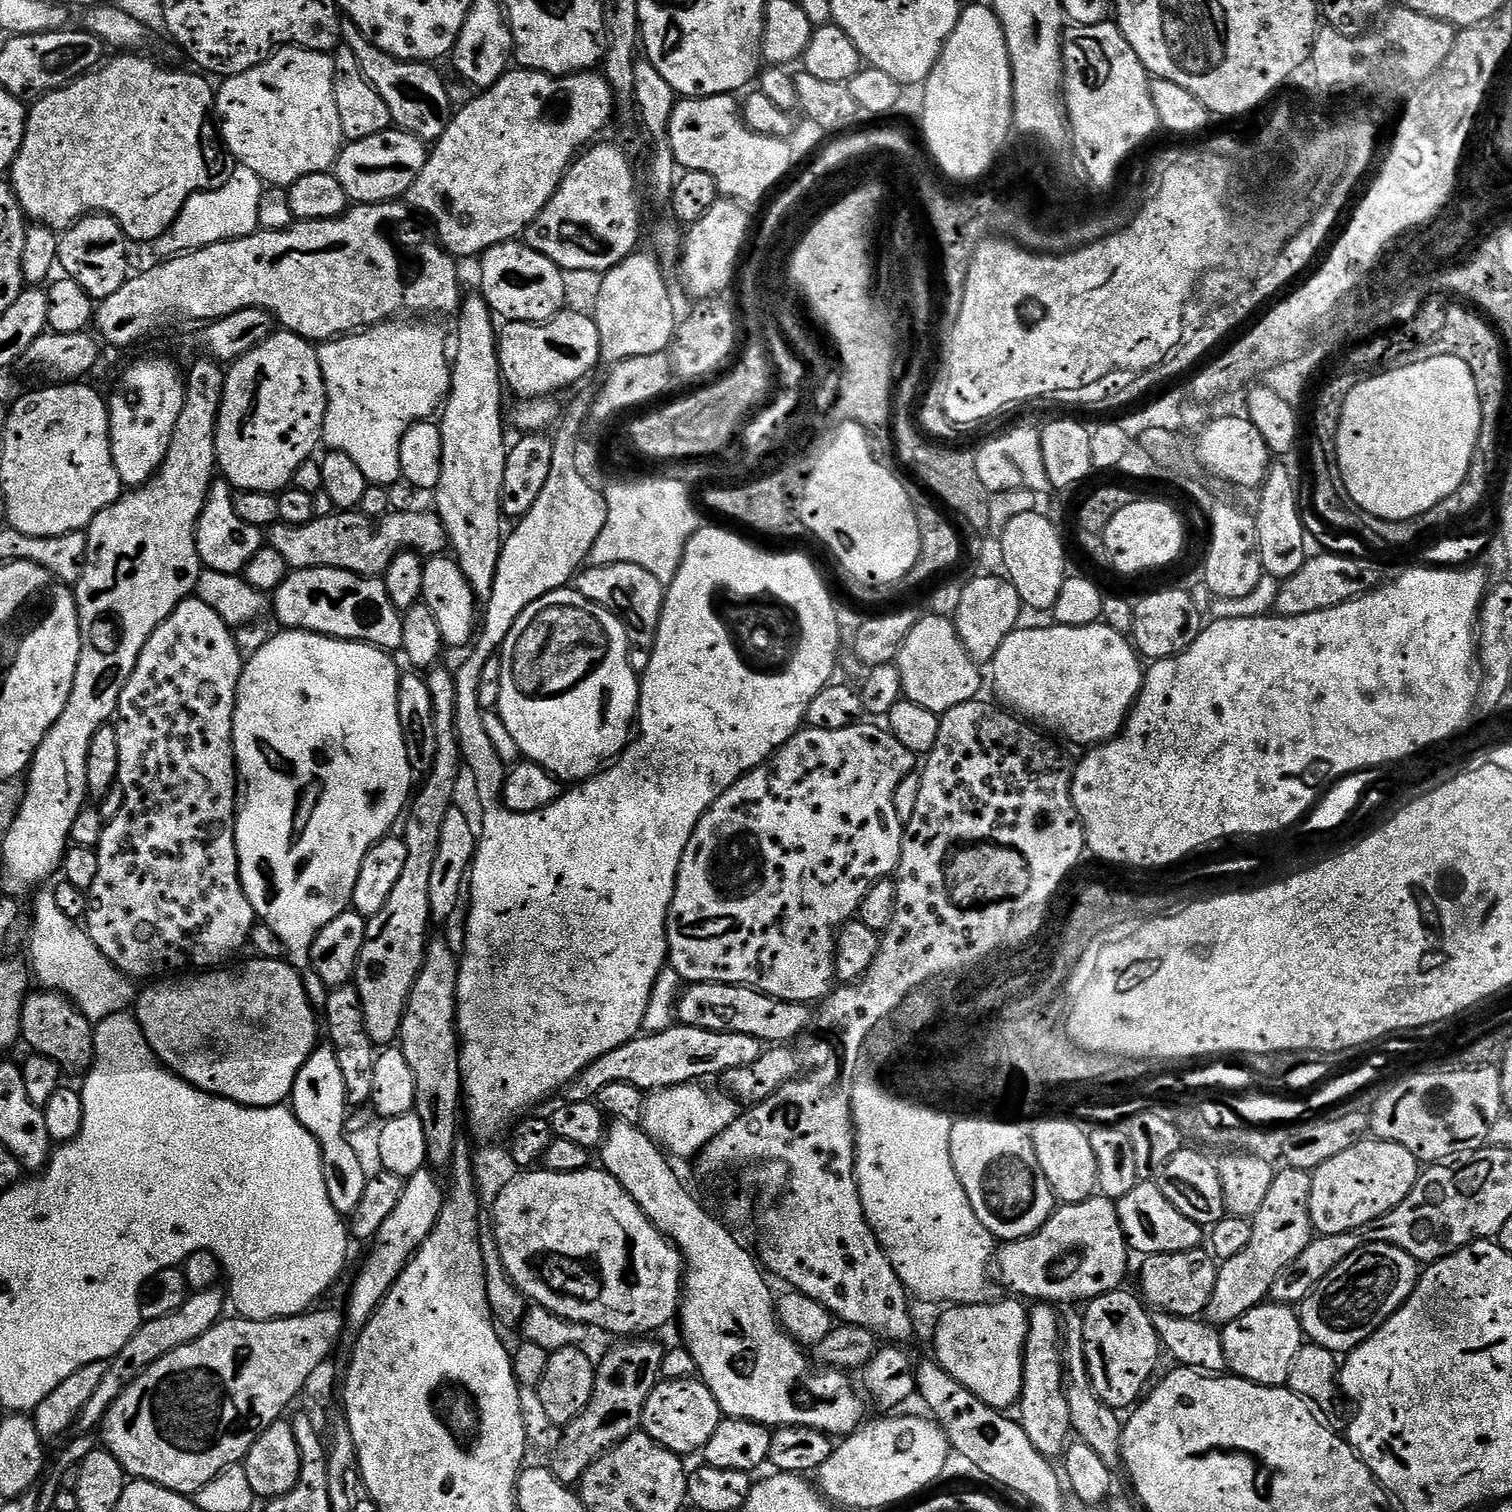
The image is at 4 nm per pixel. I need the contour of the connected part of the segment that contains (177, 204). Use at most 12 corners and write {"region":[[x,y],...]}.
{"region":[[116,54],[28,108],[29,221],[166,234],[238,163],[199,71]]}

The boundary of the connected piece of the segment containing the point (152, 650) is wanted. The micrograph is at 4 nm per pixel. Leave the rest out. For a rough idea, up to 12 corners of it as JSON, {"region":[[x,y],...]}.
{"region":[[182,601],[120,695],[87,889],[122,975],[224,966],[240,881],[233,629]]}

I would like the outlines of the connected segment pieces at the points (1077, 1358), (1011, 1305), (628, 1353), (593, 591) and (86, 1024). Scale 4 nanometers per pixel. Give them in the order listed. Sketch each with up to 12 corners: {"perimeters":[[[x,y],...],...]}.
{"perimeters":[[[1084,1317],[1063,1321],[1064,1393],[1079,1443],[1121,1463],[1124,1420],[1100,1401]],[[945,1307],[935,1363],[982,1402],[1020,1403],[1029,1309]],[[628,1338],[596,1364],[592,1401],[550,1467],[563,1484],[641,1427],[665,1349]],[[592,564],[574,587],[622,622],[650,666],[666,585],[642,566]],[[55,990],[24,997],[23,1043],[65,1073],[91,1069],[93,1021]]]}

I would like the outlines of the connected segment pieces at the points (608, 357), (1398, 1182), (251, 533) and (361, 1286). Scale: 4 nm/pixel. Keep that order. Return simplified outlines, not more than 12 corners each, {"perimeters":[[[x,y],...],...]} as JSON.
{"perimeters":[[[661,261],[601,277],[600,361],[667,351],[678,315]],[[1365,1138],[1312,1173],[1310,1218],[1346,1234],[1394,1210],[1421,1165]],[[213,483],[196,527],[201,565],[243,573],[266,544]],[[431,1167],[407,1177],[348,1292],[358,1334],[442,1214]]]}

